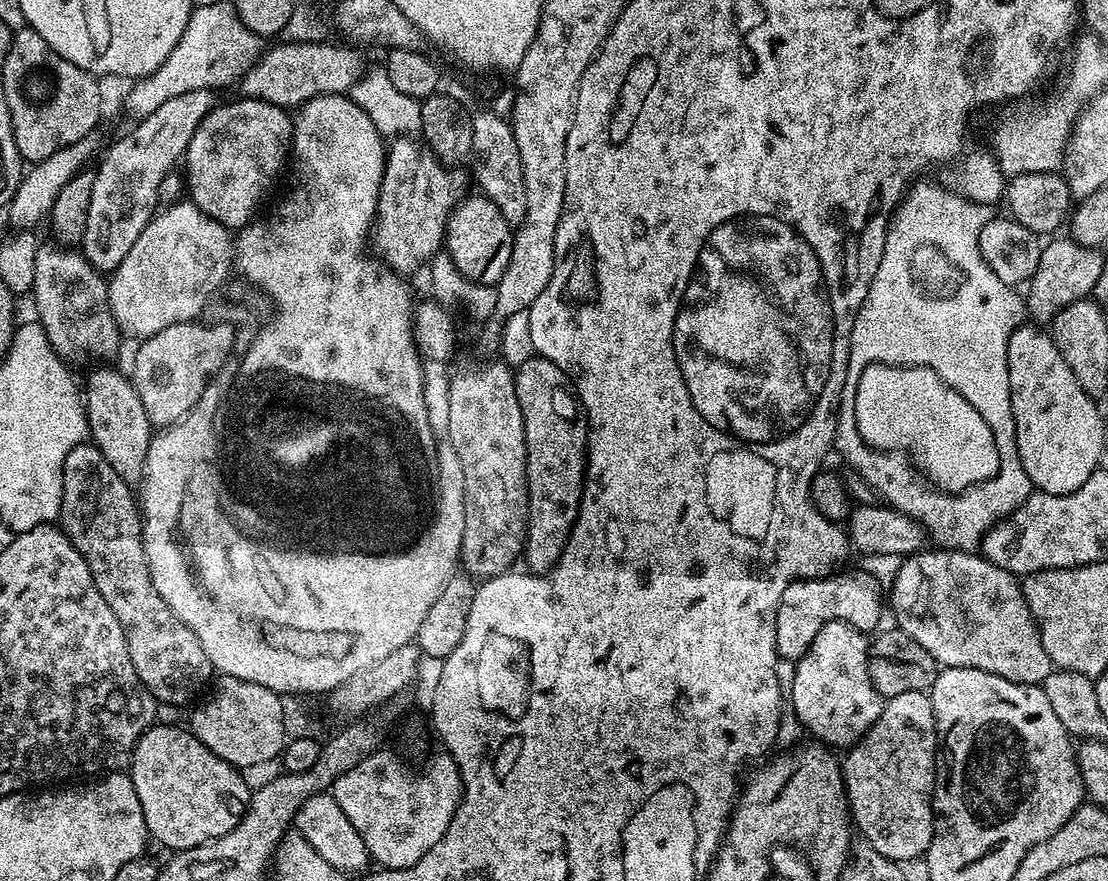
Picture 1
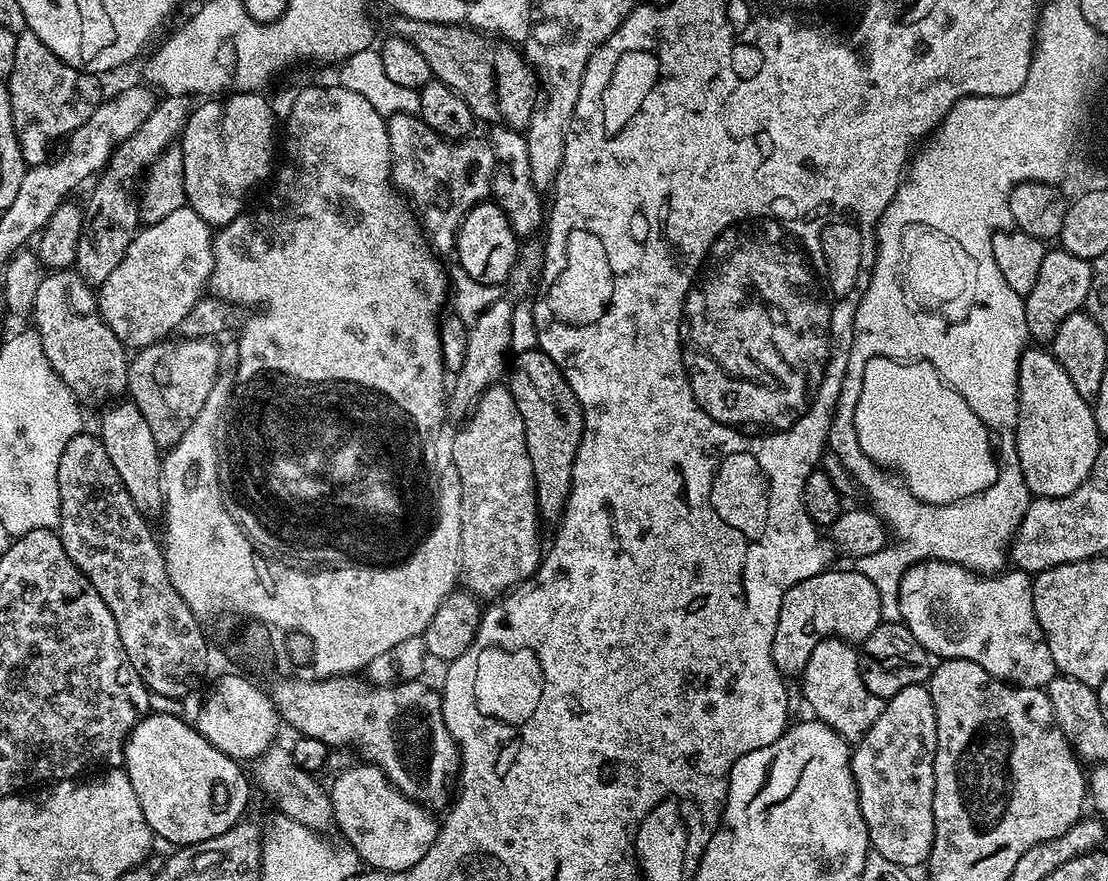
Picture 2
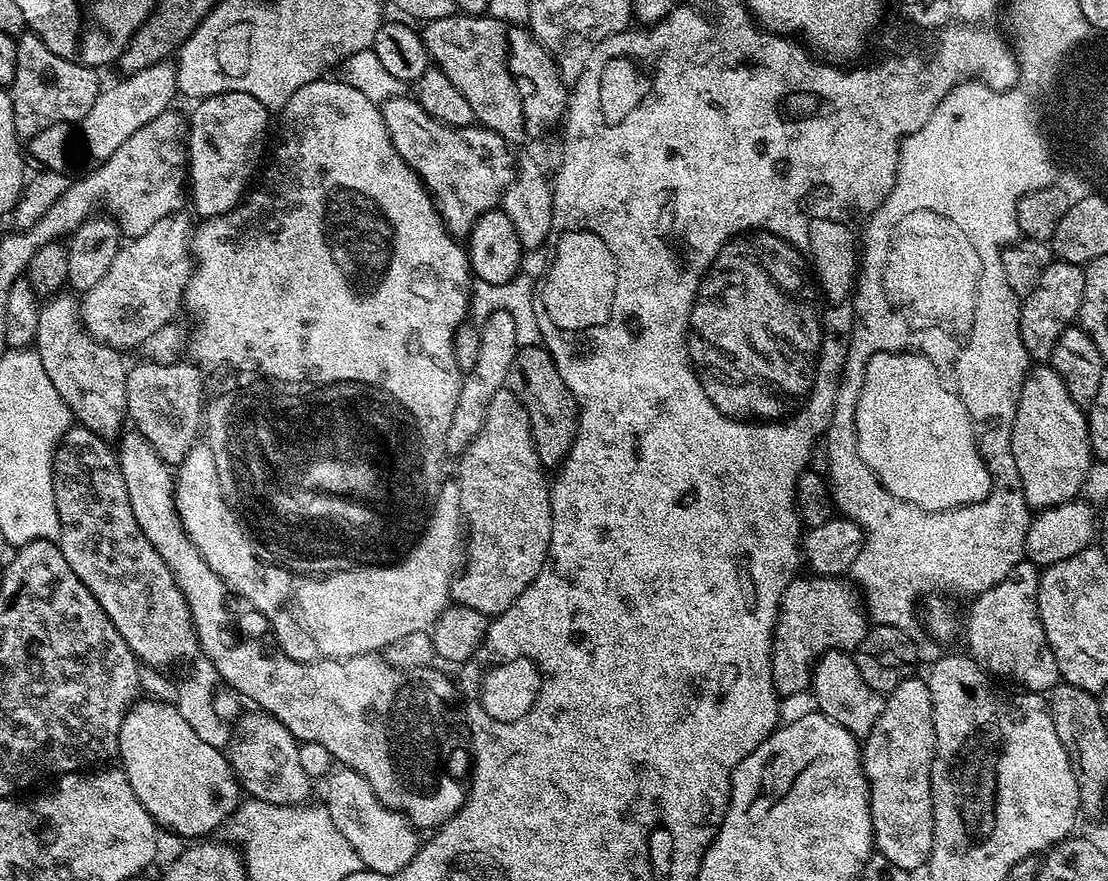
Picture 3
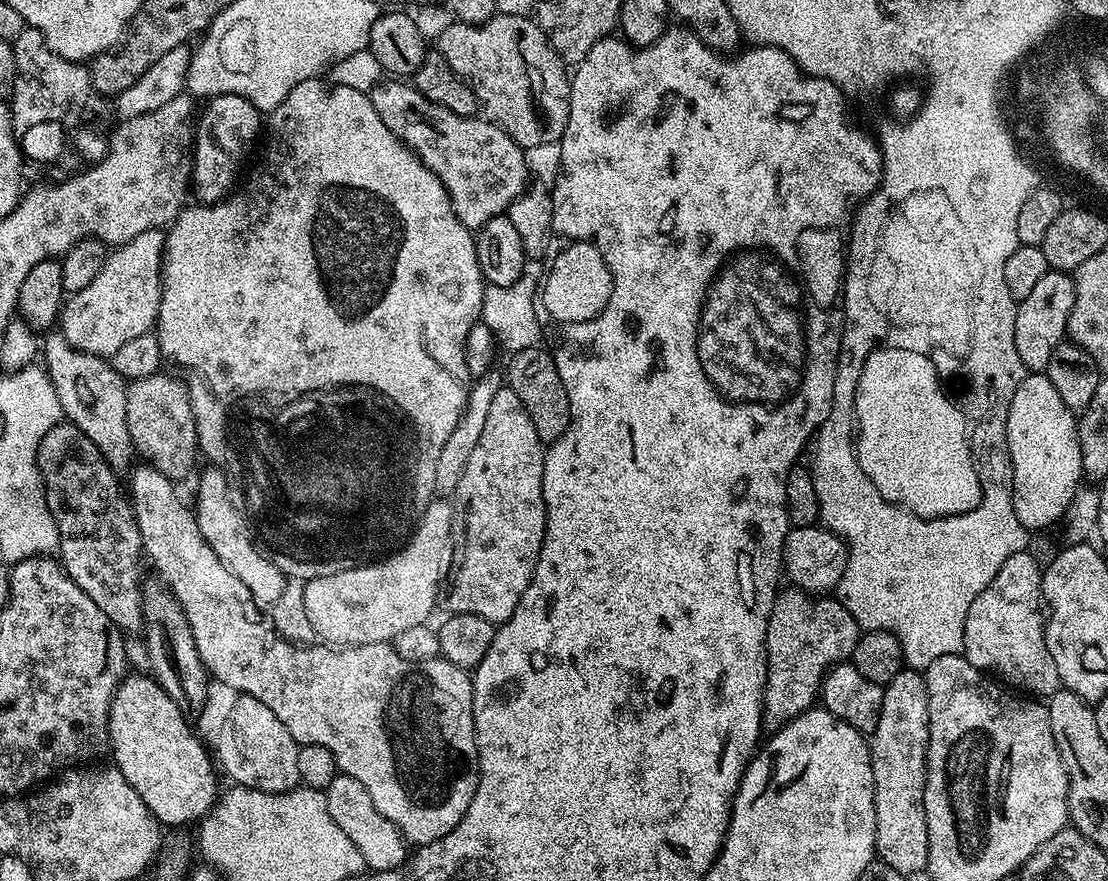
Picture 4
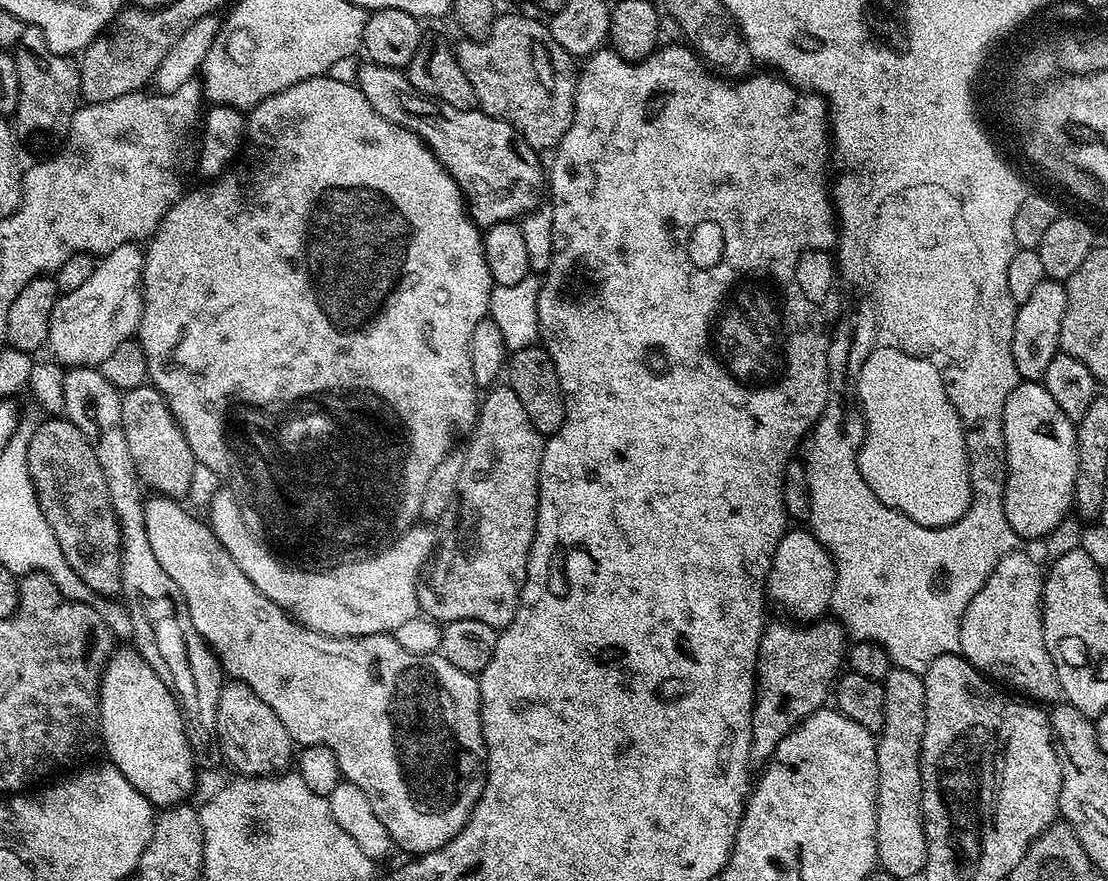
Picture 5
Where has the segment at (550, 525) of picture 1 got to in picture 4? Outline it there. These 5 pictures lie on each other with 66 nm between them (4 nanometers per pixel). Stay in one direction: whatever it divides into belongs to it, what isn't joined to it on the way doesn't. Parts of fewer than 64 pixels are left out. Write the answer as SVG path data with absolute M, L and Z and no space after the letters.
M537 346L513 352L507 359L506 386L514 390L522 406L526 406L526 414L530 414L534 430L538 430L538 438L545 445L553 444L558 438L562 438L570 422L570 398L566 398L566 386L562 386L562 378L558 378L558 366L554 366L552 353L547 347Z

